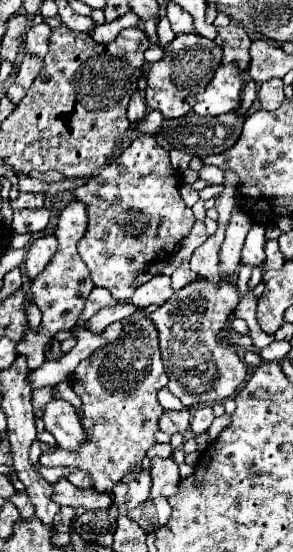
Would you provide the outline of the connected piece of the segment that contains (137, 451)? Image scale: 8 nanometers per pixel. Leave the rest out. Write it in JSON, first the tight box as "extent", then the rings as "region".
{"extent":[41,308,167,492],"region":[[[137,308],[127,318],[115,342],[81,360],[69,382],[83,402],[81,424],[87,438],[77,452],[51,446],[41,454],[41,466],[81,468],[93,476],[97,492],[111,492],[117,482],[141,468],[147,450],[157,444],[155,432],[159,432],[159,418],[165,412],[157,402],[157,392],[167,386],[167,374],[157,346],[157,328],[149,322],[145,308]]]}

